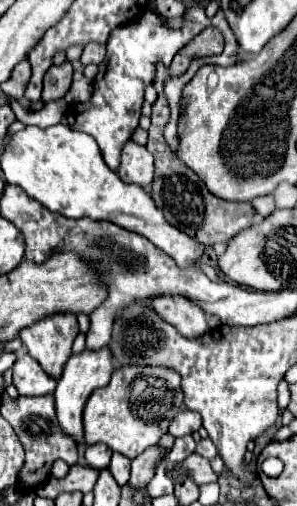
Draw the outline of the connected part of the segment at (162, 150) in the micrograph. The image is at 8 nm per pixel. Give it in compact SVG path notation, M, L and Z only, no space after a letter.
M157 63L157 75L155 75L155 83L153 83L157 89L157 101L153 103L149 141L147 141L147 149L155 157L155 179L153 179L151 197L173 227L195 237L201 245L209 247L213 243L229 241L239 231L249 227L249 219L253 217L255 211L253 211L251 203L231 203L231 201L223 201L219 197L213 197L209 193L209 189L203 185L203 181L185 163L181 163L175 157L175 153L169 149L169 145L165 143L163 127L169 119L169 105L163 95L163 81L165 81L163 77L165 75L167 75L167 69L163 67L163 63Z

